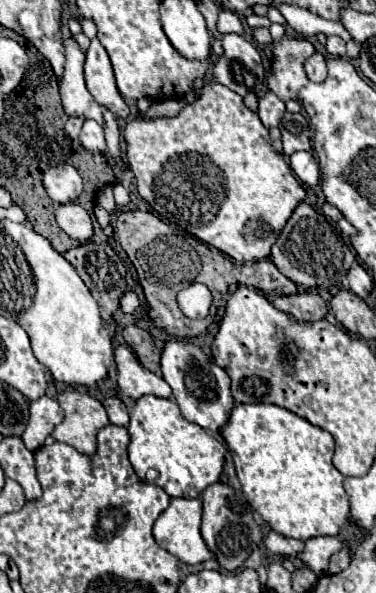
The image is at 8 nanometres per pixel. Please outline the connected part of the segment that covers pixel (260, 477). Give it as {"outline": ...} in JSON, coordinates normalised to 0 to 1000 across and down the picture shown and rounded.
{"outline":[[[628,680],[606,713],[590,720],[590,737],[622,774],[644,831],[729,895],[755,906],[814,912],[851,902],[899,902],[904,892],[926,882],[931,841],[910,821],[910,798],[883,784],[888,737],[872,727],[739,683]]]}

